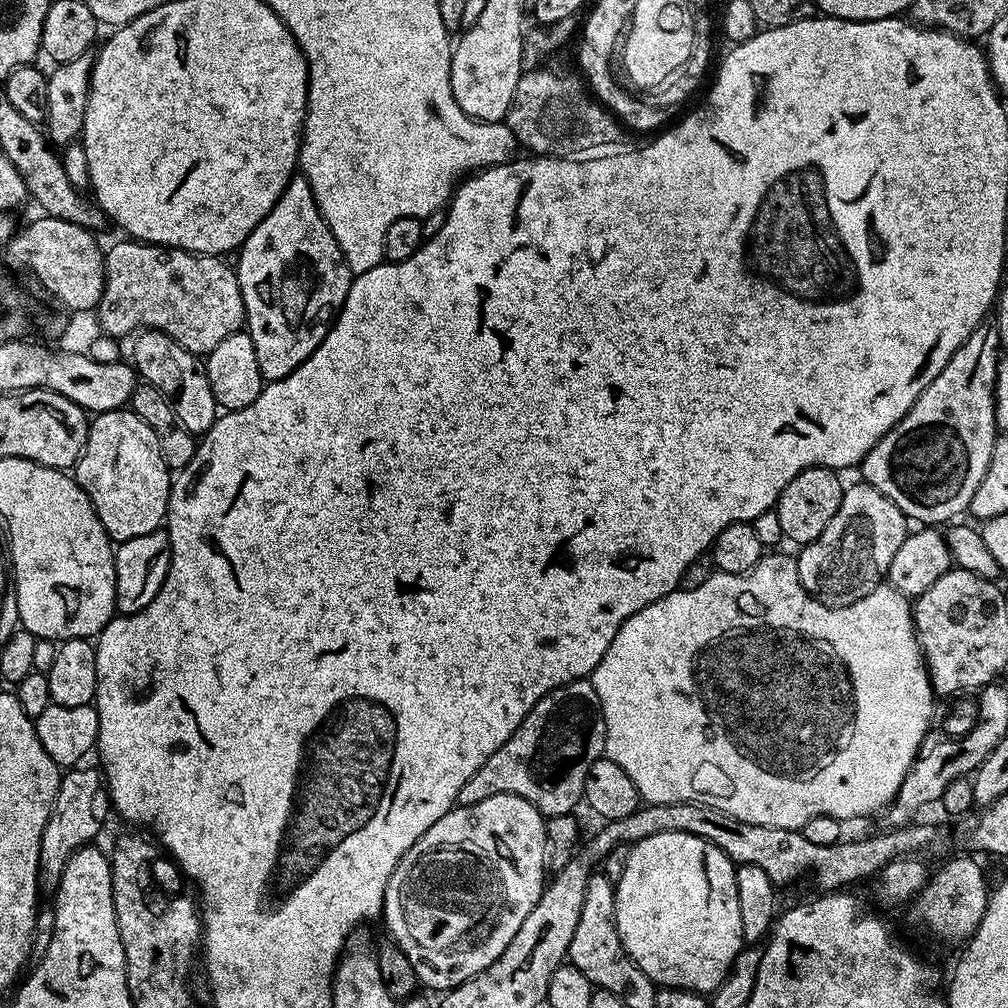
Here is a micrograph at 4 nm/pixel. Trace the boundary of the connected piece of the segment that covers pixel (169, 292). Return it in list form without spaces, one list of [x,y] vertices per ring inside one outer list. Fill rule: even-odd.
[[[131,238],[120,239],[124,240],[118,241],[112,249],[109,247],[104,257],[104,289],[102,290],[100,304],[94,310],[94,316],[100,319],[99,331],[103,335],[124,338],[128,335],[128,337],[131,337],[133,333],[140,329],[156,328],[159,332],[165,332],[170,338],[174,338],[186,350],[197,354],[207,354],[214,350],[214,346],[218,346],[218,342],[222,342],[222,338],[239,332],[245,327],[242,290],[236,277],[236,269],[231,263],[223,264],[223,259],[220,256],[200,256],[197,252],[187,252],[181,248],[166,248],[159,244],[145,244]]]

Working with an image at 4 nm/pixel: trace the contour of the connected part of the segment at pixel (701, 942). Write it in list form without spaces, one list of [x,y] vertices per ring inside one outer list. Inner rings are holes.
[[[671,832],[670,834],[654,834],[654,838],[642,838],[637,844],[631,845],[626,858],[626,870],[622,870],[622,878],[615,881],[616,890],[616,929],[618,938],[626,950],[626,954],[639,966],[642,974],[646,974],[661,988],[685,988],[694,992],[711,994],[717,986],[728,977],[732,963],[741,948],[745,947],[742,934],[742,913],[738,910],[738,882],[736,881],[737,865],[718,846],[708,844],[702,838],[694,838],[694,834]]]

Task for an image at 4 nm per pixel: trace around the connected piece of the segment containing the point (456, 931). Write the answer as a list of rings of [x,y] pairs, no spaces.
[[[494,794],[474,806],[453,807],[406,850],[386,886],[382,921],[423,987],[457,988],[486,970],[510,946],[510,938],[518,934],[518,926],[526,922],[526,914],[544,892],[544,822],[526,798]]]

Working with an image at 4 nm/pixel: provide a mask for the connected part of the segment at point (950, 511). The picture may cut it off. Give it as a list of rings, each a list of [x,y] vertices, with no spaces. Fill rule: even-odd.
[[[985,322],[979,324],[974,330],[974,334],[970,334],[970,338],[966,338],[964,345],[950,358],[950,362],[946,362],[942,374],[938,374],[938,378],[934,378],[934,382],[930,382],[930,386],[926,386],[926,390],[922,390],[922,394],[914,402],[914,406],[910,406],[910,410],[897,422],[896,427],[891,428],[890,431],[870,449],[866,454],[866,458],[860,461],[858,472],[864,475],[861,476],[863,483],[874,486],[874,490],[878,490],[886,498],[890,498],[890,502],[894,502],[894,506],[898,506],[898,510],[902,510],[909,521],[919,522],[924,526],[944,526],[949,522],[955,521],[957,518],[963,517],[960,515],[965,515],[965,513],[968,512],[970,498],[974,498],[974,490],[978,490],[978,486],[990,466],[990,458],[996,445],[996,437],[998,435],[996,426],[996,375],[998,374],[998,366],[1000,365],[1001,359],[1002,349],[995,323]]]

